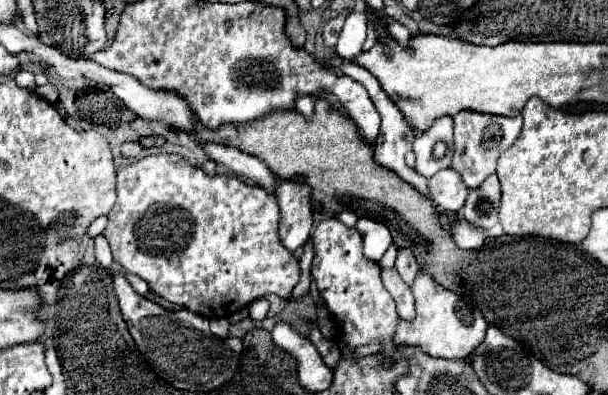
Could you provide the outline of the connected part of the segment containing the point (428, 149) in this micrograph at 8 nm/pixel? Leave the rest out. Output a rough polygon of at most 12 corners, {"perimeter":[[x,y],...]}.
{"perimeter":[[443,116],[413,142],[415,170],[431,178],[451,166],[453,118]]}

